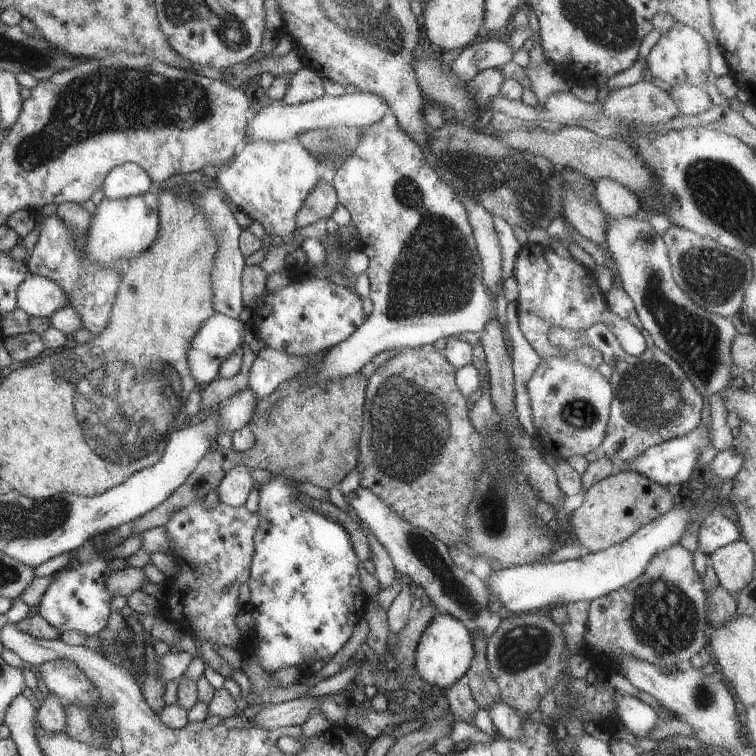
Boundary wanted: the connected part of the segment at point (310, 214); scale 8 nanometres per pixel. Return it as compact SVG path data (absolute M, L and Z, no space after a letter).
M319 178L296 212L294 219L297 226L304 226L319 218L329 217L337 203L334 186Z

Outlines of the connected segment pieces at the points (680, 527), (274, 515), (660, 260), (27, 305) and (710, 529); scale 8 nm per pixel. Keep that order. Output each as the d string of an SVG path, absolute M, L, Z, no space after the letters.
M681 499L665 514L659 515L645 526L636 530L631 536L617 544L605 547L594 553L582 552L576 559L557 563L530 563L505 566L498 571L490 572L485 578L490 596L495 596L511 613L522 613L548 609L555 605L568 605L575 601L592 601L607 594L643 572L651 555L667 548L678 540L690 521L692 511L685 508Z
M273 475L269 484L256 485L259 524L252 536L253 554L246 583L250 590L244 610L251 614L256 638L253 654L263 670L273 672L285 667L301 667L304 661L327 661L343 649L355 624L363 618L367 596L359 585L359 560L351 546L348 532L333 518L306 505L307 496L297 490L299 483Z
M633 217L614 218L607 221L604 232L606 252L613 258L622 289L634 304L640 325L648 332L655 346L668 354L687 375L691 384L700 392L701 396L716 395L727 384L729 369L733 366L730 357L730 344L737 334L732 320L727 317L707 312L697 306L675 284L672 277L668 250L662 236L649 225L647 221Z
M29 274L17 287L16 306L30 317L48 317L57 309L69 306L68 296L57 283Z
M711 512L699 523L696 549L710 555L714 550L739 538L740 529L737 524L717 512Z

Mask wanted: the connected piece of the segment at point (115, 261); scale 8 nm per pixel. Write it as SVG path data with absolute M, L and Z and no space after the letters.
M153 190L116 199L104 196L91 216L83 250L90 261L101 268L118 265L121 276L127 270L130 260L147 250L157 236L158 200Z

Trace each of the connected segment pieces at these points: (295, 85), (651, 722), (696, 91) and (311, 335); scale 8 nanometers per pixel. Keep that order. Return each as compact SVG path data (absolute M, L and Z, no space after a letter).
M302 66L291 76L289 86L280 100L282 105L312 101L325 94L323 91L325 78L313 69Z
M617 693L614 696L617 720L635 736L643 738L659 722L654 709L634 696Z
M675 85L670 88L668 95L678 106L681 115L697 116L713 106L709 95L700 85Z
M311 277L291 281L283 289L273 292L264 291L260 302L251 309L250 326L265 346L281 351L286 355L303 356L330 349L338 342L345 340L366 319L361 302L363 299L351 289L330 283L325 279Z

